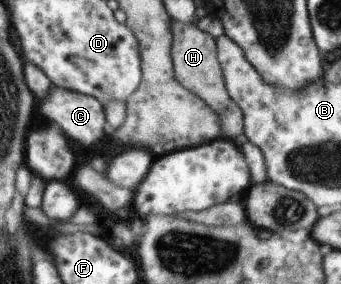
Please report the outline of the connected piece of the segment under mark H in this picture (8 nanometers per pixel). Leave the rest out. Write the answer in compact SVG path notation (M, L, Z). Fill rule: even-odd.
M171 21L172 62L175 80L187 91L201 98L216 114L222 138L233 140L243 133L243 115L239 106L230 97L223 81L223 74L217 59L217 42L211 33L200 30L192 23Z

